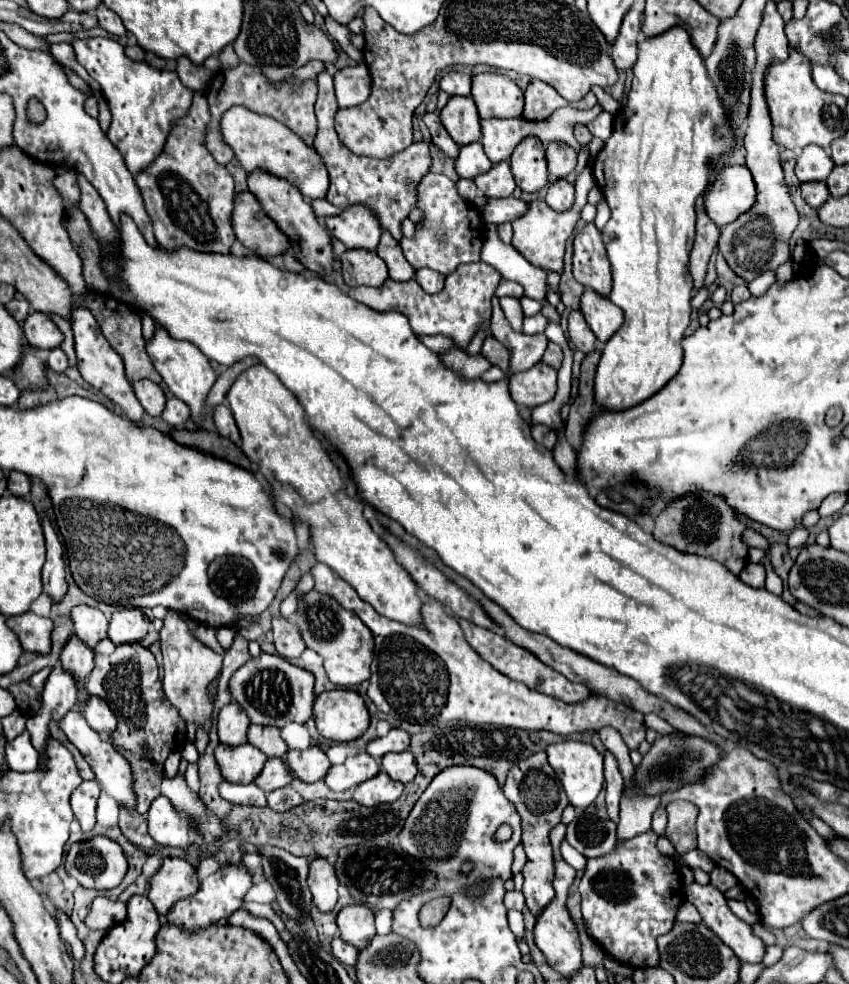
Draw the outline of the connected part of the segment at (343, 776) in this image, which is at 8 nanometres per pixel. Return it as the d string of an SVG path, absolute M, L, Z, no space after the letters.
M358 754L354 758L348 758L342 764L334 764L328 770L328 776L324 776L324 782L330 790L334 792L342 792L342 790L350 790L354 786L358 786L364 780L374 778L374 774L380 772L380 764L368 756L368 754Z

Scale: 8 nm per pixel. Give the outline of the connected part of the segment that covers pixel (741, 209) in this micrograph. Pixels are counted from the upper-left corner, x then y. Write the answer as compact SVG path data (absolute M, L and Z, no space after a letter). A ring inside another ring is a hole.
M744 164L724 166L712 186L704 194L704 208L716 226L734 222L750 210L756 200L756 186L750 170Z

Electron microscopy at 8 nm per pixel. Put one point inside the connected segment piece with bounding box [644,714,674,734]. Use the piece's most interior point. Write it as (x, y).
(652, 721)

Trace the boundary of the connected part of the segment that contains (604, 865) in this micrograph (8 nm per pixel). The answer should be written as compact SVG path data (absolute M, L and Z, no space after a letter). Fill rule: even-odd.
M648 830L624 842L616 852L588 860L580 880L582 916L588 934L602 944L604 952L630 968L658 966L656 938L670 932L680 898L680 866L674 856L662 856L656 848L656 834Z

